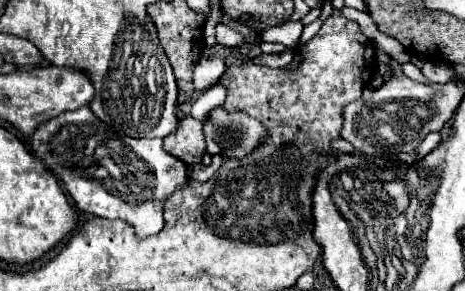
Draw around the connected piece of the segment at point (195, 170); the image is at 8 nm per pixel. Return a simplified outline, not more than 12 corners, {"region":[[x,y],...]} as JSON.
{"region":[[213,156],[211,166],[189,165],[191,179],[206,182],[219,170],[223,158]]}

